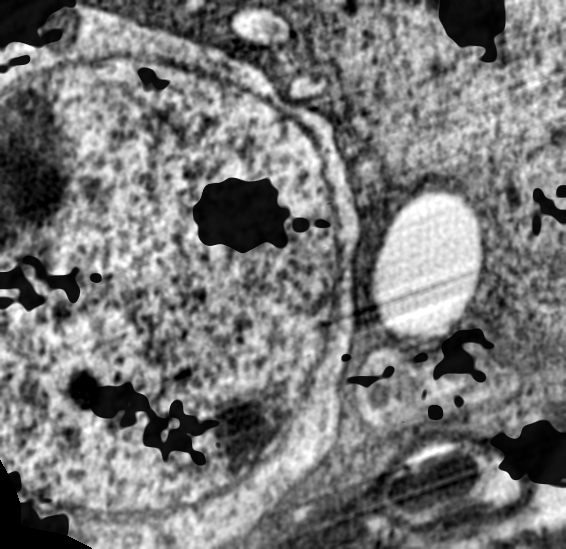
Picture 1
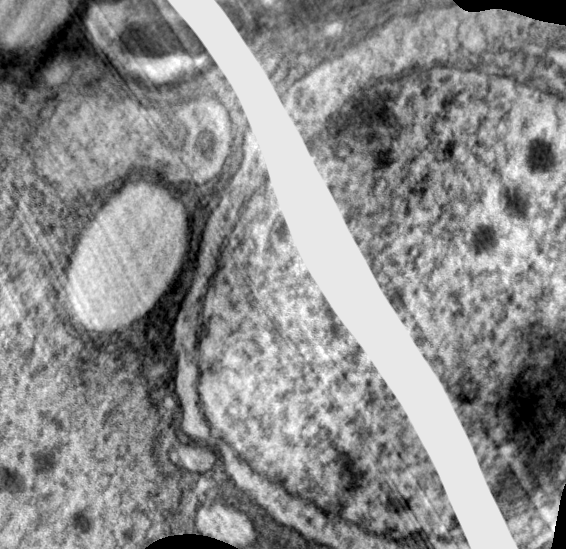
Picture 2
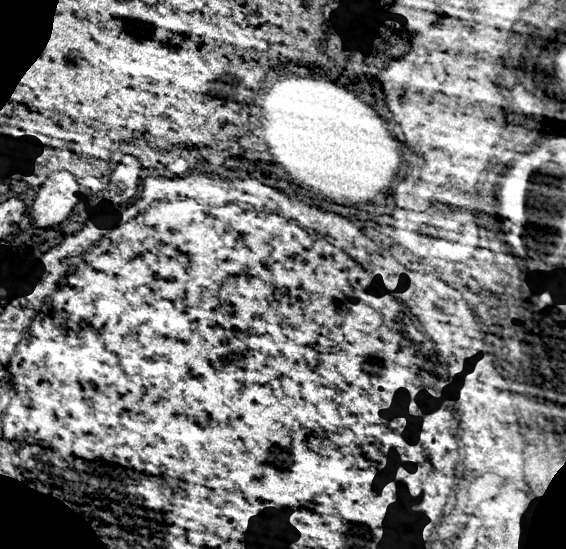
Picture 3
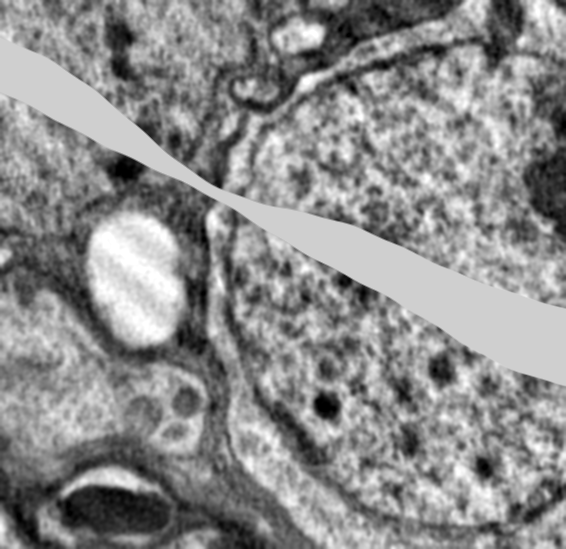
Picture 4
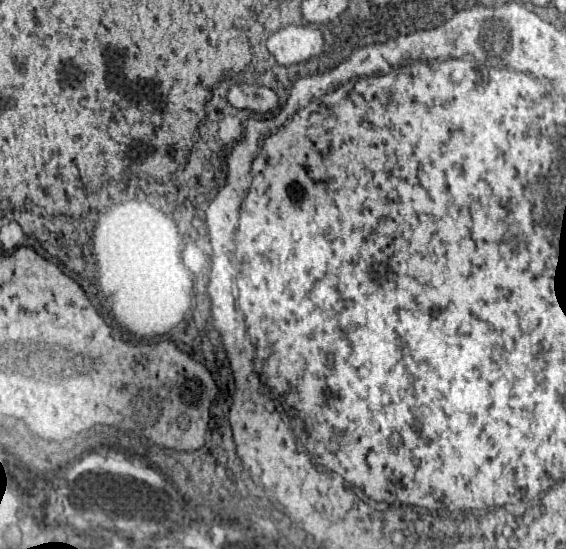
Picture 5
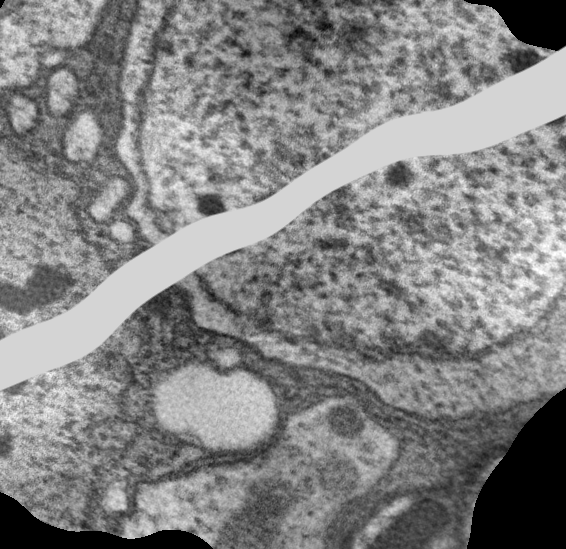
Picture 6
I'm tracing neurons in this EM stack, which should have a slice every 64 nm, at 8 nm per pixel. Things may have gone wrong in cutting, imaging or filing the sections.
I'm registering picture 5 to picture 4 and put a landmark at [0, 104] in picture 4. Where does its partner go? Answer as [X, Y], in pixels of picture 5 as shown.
[9, 82]

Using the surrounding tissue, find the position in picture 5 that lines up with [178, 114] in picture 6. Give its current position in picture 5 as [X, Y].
[360, 119]

